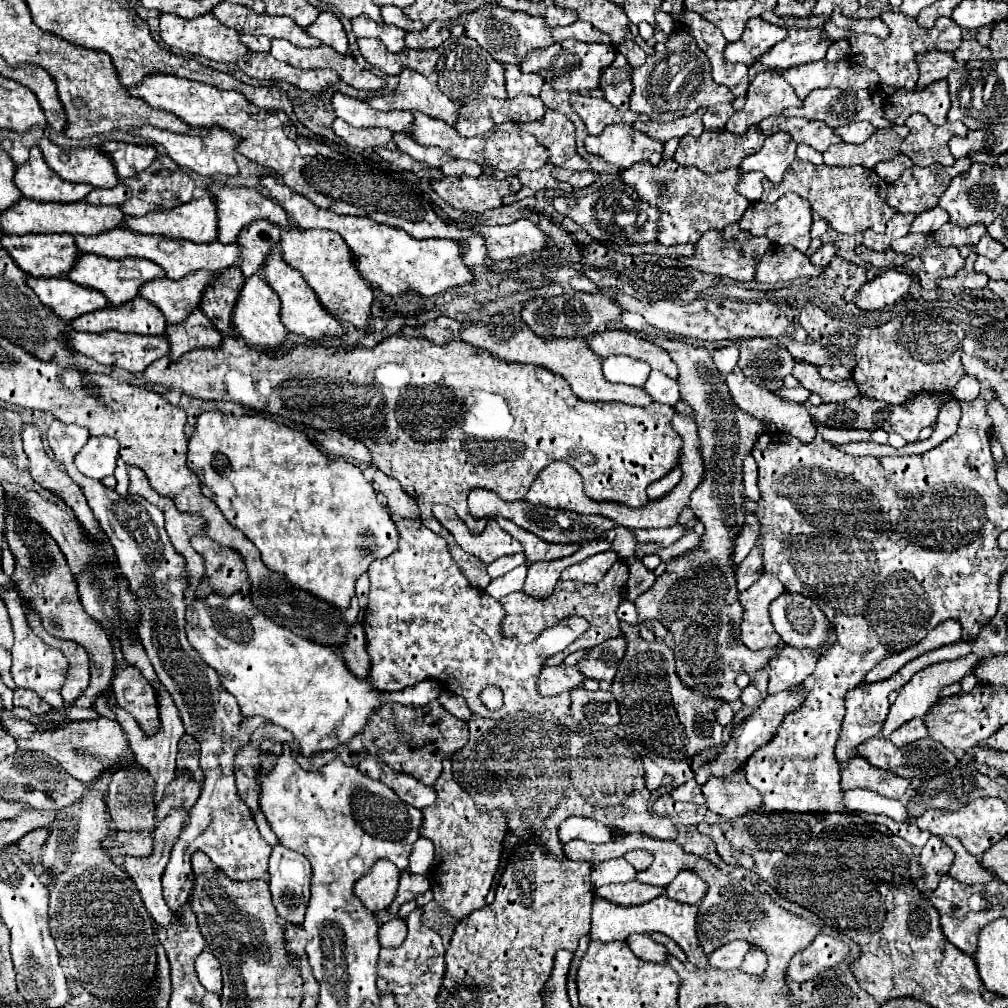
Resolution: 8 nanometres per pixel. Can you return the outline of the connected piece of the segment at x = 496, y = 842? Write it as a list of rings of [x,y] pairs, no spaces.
[[[450,757],[444,759],[442,775],[436,779],[434,787],[436,787],[438,797],[432,805],[422,809],[422,825],[420,825],[420,835],[430,839],[436,847],[436,859],[434,859],[436,863],[432,865],[432,871],[430,871],[430,885],[432,885],[432,893],[434,893],[434,899],[438,901],[438,905],[442,905],[446,911],[450,911],[456,919],[464,919],[472,911],[482,909],[486,905],[484,897],[488,895],[494,875],[500,865],[500,855],[504,851],[504,839],[508,835],[508,821],[506,821],[506,815],[502,809],[480,811],[476,807],[472,797],[454,781]]]

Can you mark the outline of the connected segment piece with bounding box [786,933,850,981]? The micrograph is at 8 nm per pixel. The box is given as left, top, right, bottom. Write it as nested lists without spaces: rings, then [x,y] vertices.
[[[818,933],[804,951],[796,953],[790,959],[786,967],[786,977],[790,981],[810,981],[820,971],[834,969],[840,961],[846,961],[848,957],[850,957],[848,943]]]

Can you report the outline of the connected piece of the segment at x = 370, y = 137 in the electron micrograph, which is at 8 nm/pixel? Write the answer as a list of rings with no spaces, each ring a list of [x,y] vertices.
[[[342,119],[334,121],[334,131],[350,147],[358,147],[358,149],[384,147],[384,149],[390,149],[390,151],[398,149],[394,139],[392,139],[392,131],[384,131],[384,129],[356,129],[356,127],[350,127],[348,123],[344,123]]]

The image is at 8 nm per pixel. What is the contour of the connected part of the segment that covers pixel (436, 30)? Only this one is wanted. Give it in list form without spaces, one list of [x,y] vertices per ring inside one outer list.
[[[436,21],[424,31],[410,31],[406,35],[406,47],[408,49],[439,48],[451,37],[450,27],[448,22]]]

